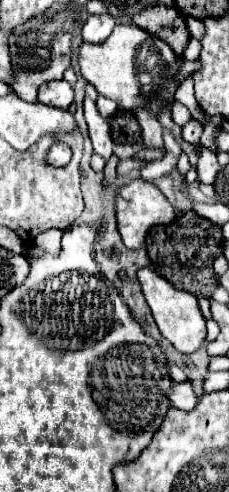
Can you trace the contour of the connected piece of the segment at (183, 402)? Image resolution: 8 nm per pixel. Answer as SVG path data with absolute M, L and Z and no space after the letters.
M189 382L173 384L165 396L171 400L171 406L179 410L193 410L197 406L197 396Z

